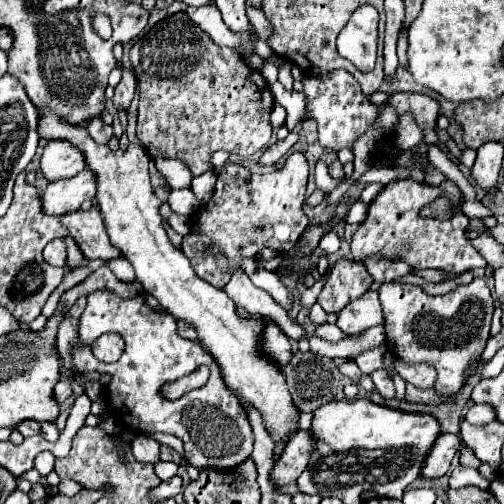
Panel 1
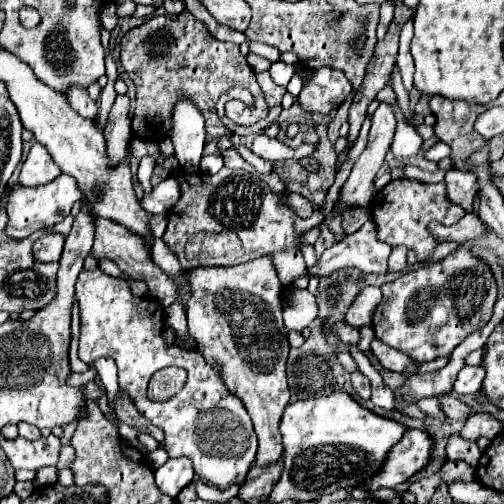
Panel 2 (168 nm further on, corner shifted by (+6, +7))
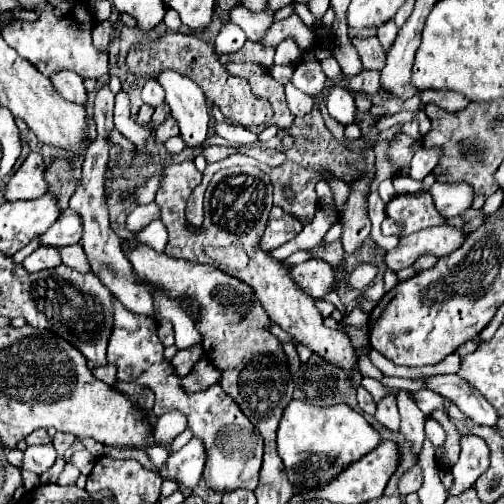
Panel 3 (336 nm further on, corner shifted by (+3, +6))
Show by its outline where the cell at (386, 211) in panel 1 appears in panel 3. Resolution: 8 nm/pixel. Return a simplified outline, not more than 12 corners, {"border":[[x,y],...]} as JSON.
{"border":[[429,193],[399,195],[387,217],[405,235],[443,225]]}

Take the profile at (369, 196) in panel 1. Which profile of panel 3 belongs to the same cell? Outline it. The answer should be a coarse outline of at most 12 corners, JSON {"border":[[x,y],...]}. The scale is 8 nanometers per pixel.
{"border":[[392,178],[380,182],[378,193],[385,203],[396,196]]}

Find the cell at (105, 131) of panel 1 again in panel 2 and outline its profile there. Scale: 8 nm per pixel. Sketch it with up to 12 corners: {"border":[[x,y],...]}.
{"border":[[72,86],[68,104],[84,118],[96,120],[98,106],[86,90]]}

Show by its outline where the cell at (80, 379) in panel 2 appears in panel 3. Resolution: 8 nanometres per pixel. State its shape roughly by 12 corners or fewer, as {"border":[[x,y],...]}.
{"border":[[107,363],[95,367],[95,379],[107,385],[117,383],[117,367]]}

